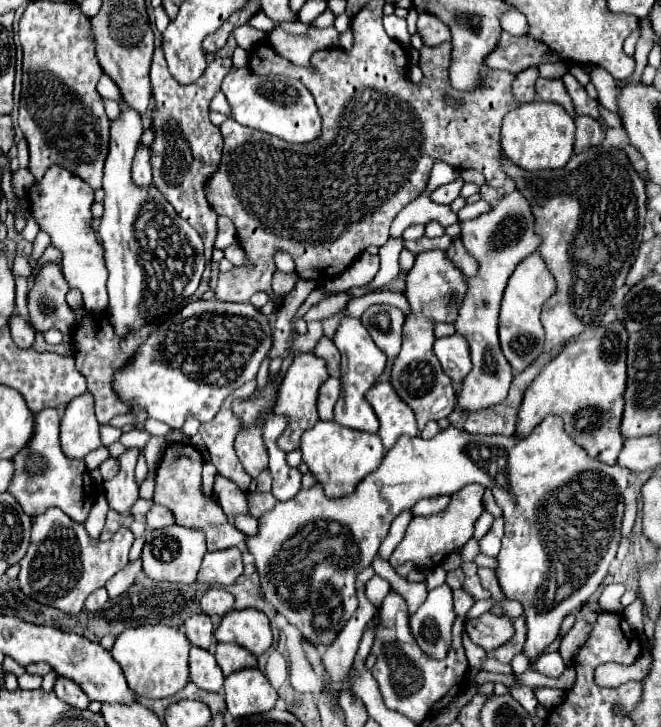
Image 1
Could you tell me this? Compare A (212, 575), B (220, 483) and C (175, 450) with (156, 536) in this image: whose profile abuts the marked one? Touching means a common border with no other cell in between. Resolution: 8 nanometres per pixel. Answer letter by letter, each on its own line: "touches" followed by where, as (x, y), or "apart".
A: touches (200, 566)
B: apart
C: touches (195, 528)

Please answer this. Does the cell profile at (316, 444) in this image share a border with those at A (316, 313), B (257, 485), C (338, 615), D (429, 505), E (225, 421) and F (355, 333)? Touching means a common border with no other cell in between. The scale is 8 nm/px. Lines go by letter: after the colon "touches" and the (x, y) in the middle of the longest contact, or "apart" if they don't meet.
A: apart
B: apart
C: touches (356, 485)
D: apart
E: apart
F: touches (352, 427)

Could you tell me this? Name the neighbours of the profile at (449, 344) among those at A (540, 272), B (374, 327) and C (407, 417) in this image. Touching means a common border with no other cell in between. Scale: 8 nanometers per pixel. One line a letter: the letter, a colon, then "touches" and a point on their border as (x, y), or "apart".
A: apart
B: apart
C: apart

